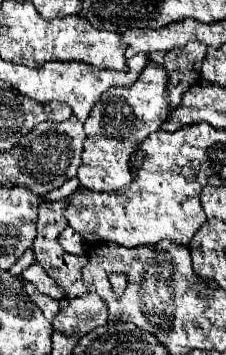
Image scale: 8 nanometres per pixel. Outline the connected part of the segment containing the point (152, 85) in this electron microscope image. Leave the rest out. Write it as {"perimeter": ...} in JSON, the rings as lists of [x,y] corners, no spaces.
{"perimeter":[[[149,62],[135,84],[113,86],[101,94],[89,118],[85,120],[87,138],[83,144],[83,164],[77,174],[81,186],[95,192],[117,192],[119,188],[131,184],[129,170],[131,152],[141,140],[157,132],[167,118],[165,84],[167,84],[165,68],[161,64]]]}

